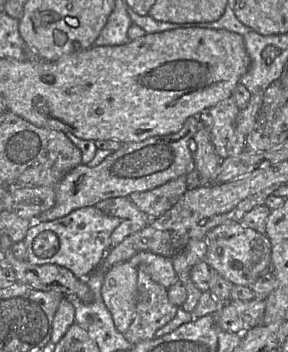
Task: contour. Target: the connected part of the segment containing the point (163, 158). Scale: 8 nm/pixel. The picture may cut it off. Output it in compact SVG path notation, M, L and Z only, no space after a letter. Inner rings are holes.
M190 116L176 133L154 136L140 142L123 143L117 151L95 167L79 164L54 187L56 193L54 206L41 213L36 221L53 221L78 208L95 206L109 198L128 197L132 193L149 191L186 175L193 165L190 144L199 125L201 125L199 116Z

